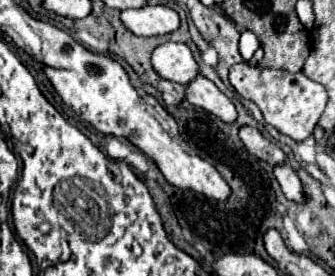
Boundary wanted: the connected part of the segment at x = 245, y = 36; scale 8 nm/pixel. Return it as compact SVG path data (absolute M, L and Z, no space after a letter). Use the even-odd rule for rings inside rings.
M242 31L242 35L240 35L240 55L242 55L242 59L248 61L258 47L260 47L258 37L252 31Z

